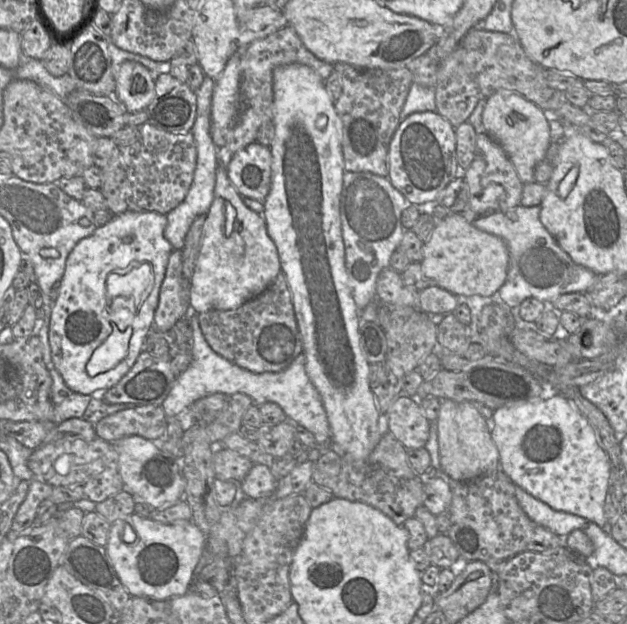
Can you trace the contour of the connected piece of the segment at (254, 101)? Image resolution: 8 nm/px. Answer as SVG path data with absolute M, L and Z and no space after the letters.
M289 24L263 39L254 41L243 52L240 63L239 111L232 139L218 150L219 163L226 167L236 152L256 142L260 126L272 120L273 71L278 66L292 63L300 63L313 68L324 81L335 70L334 64L319 59L308 50L295 29Z

